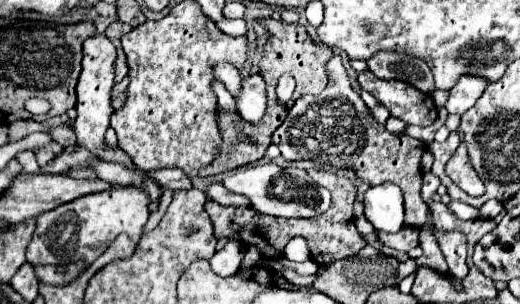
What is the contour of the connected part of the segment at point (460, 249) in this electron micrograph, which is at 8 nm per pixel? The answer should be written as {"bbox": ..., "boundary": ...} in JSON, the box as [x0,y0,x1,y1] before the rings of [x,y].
{"bbox":[431,227,469,279],"boundary":[[[431,227],[431,231],[435,233],[435,239],[439,243],[439,249],[443,253],[443,257],[447,259],[447,265],[451,269],[451,273],[459,279],[463,279],[469,269],[467,269],[467,237],[459,231],[451,231],[451,233],[441,233],[435,227]]]}

